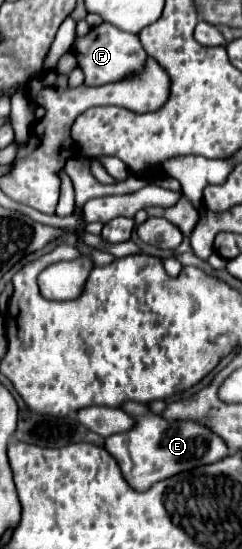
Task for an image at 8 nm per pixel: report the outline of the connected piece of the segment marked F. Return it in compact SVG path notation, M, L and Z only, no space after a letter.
M103 22L97 28L91 28L91 32L85 38L75 38L75 44L71 50L77 58L79 68L85 74L85 84L89 84L89 86L121 82L131 76L137 76L143 72L145 62L147 62L147 54L141 46L139 36L131 34L131 32L123 32L107 22Z

